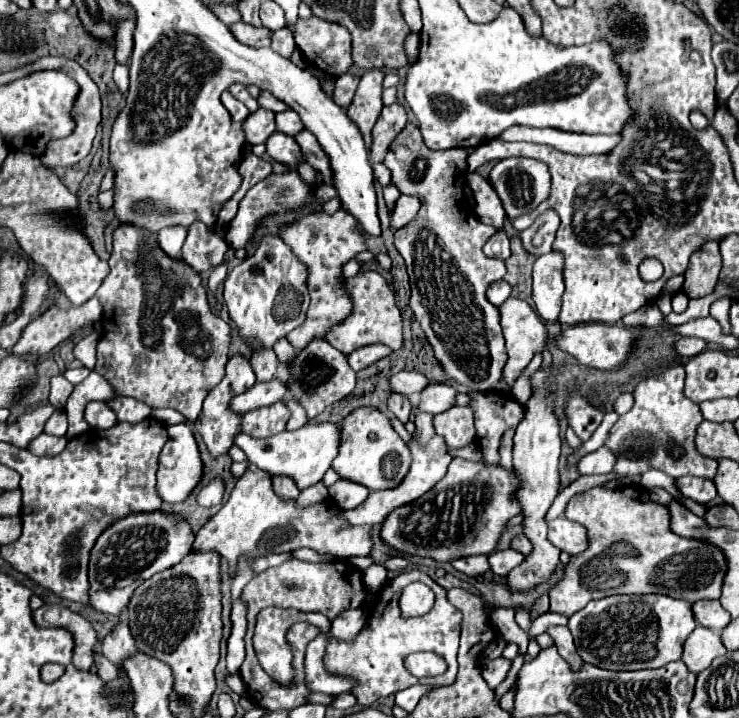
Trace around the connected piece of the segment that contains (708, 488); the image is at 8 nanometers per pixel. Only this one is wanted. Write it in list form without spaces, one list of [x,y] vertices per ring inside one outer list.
[[[681,476],[681,478],[675,480],[675,486],[683,496],[693,498],[701,504],[709,504],[711,500],[717,498],[715,484],[711,480],[699,478],[699,476]]]

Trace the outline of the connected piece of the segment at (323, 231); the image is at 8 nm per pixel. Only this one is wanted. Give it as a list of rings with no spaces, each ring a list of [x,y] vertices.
[[[317,208],[315,212],[303,214],[295,222],[281,226],[279,236],[293,250],[293,254],[307,266],[307,288],[311,294],[307,318],[297,330],[287,334],[291,346],[295,346],[295,350],[301,352],[315,338],[325,338],[333,326],[341,324],[353,312],[353,300],[345,288],[343,264],[355,258],[359,252],[365,252],[367,242],[357,220],[345,208],[339,208],[335,214],[327,214],[323,212],[323,208]]]

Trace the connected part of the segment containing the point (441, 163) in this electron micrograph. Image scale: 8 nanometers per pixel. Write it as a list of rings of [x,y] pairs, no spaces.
[[[407,124],[399,136],[401,142],[393,142],[387,150],[389,154],[387,168],[391,170],[393,184],[399,188],[399,192],[417,196],[423,204],[415,220],[395,230],[395,248],[403,256],[411,280],[409,306],[415,318],[419,320],[421,328],[425,330],[425,336],[433,346],[435,358],[443,364],[449,378],[471,390],[481,390],[481,392],[495,390],[503,366],[507,362],[507,350],[499,324],[499,308],[487,300],[485,292],[493,282],[505,276],[505,262],[497,258],[487,258],[483,254],[483,244],[495,234],[495,226],[481,224],[469,204],[469,198],[465,198],[463,194],[465,174],[467,174],[467,150],[433,152],[425,146],[419,128],[413,124]]]

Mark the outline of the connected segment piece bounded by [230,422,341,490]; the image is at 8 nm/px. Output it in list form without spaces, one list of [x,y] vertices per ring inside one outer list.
[[[319,422],[319,424],[307,424],[295,432],[281,432],[275,436],[269,436],[265,440],[253,438],[249,434],[239,434],[235,438],[235,444],[247,454],[247,460],[241,463],[233,463],[231,473],[234,478],[241,477],[247,467],[255,464],[257,468],[269,472],[269,474],[285,474],[295,478],[297,486],[303,490],[307,486],[317,484],[325,472],[331,468],[333,458],[337,456],[339,444],[341,444],[341,426],[333,422]]]

